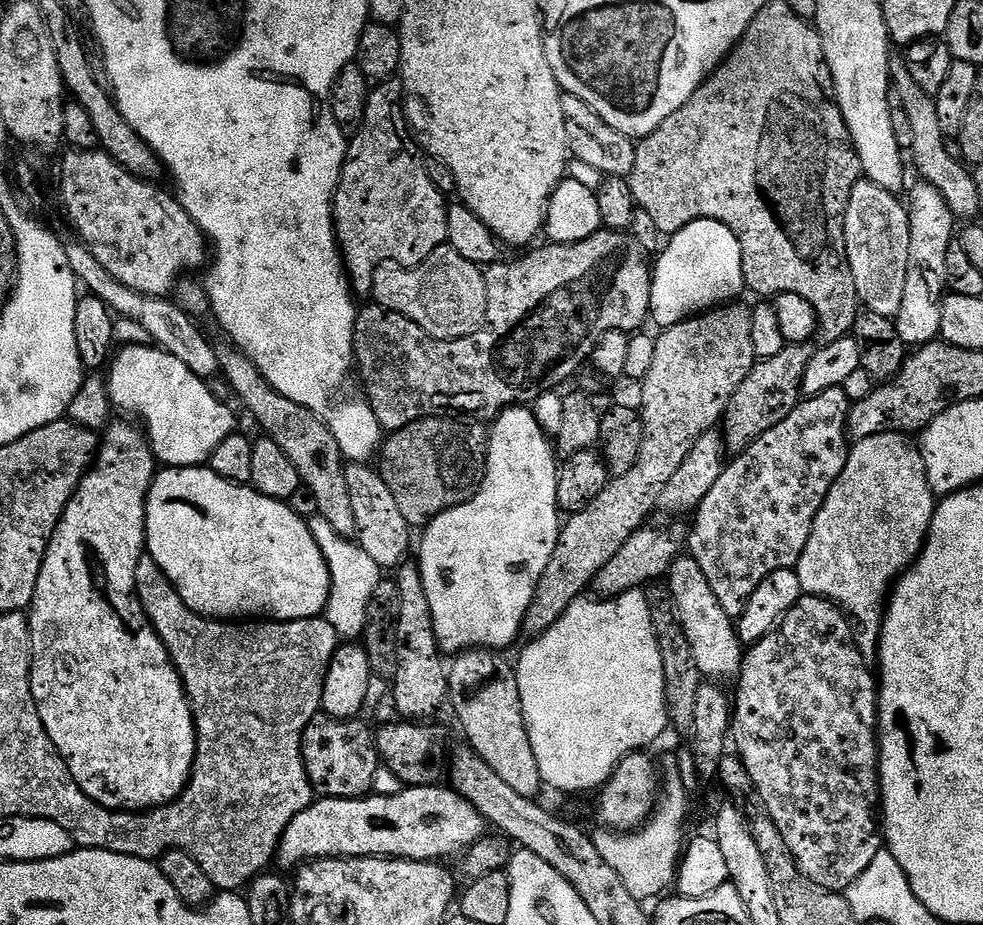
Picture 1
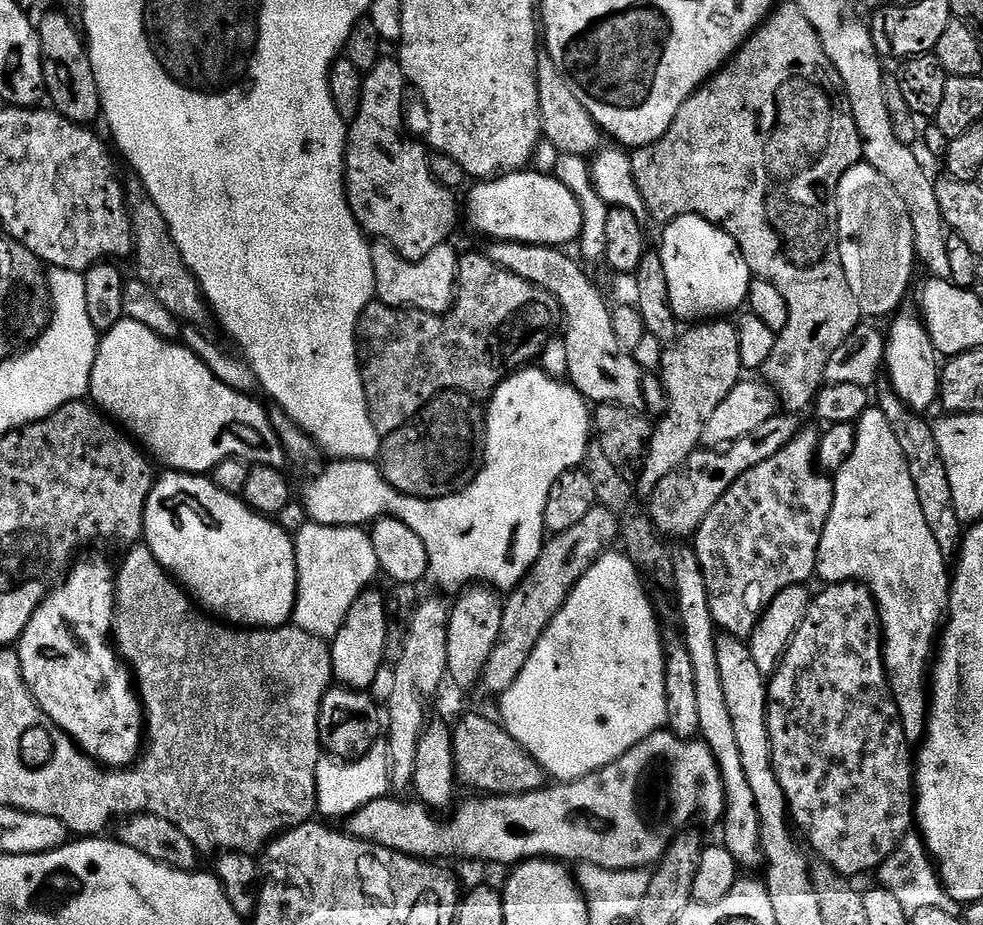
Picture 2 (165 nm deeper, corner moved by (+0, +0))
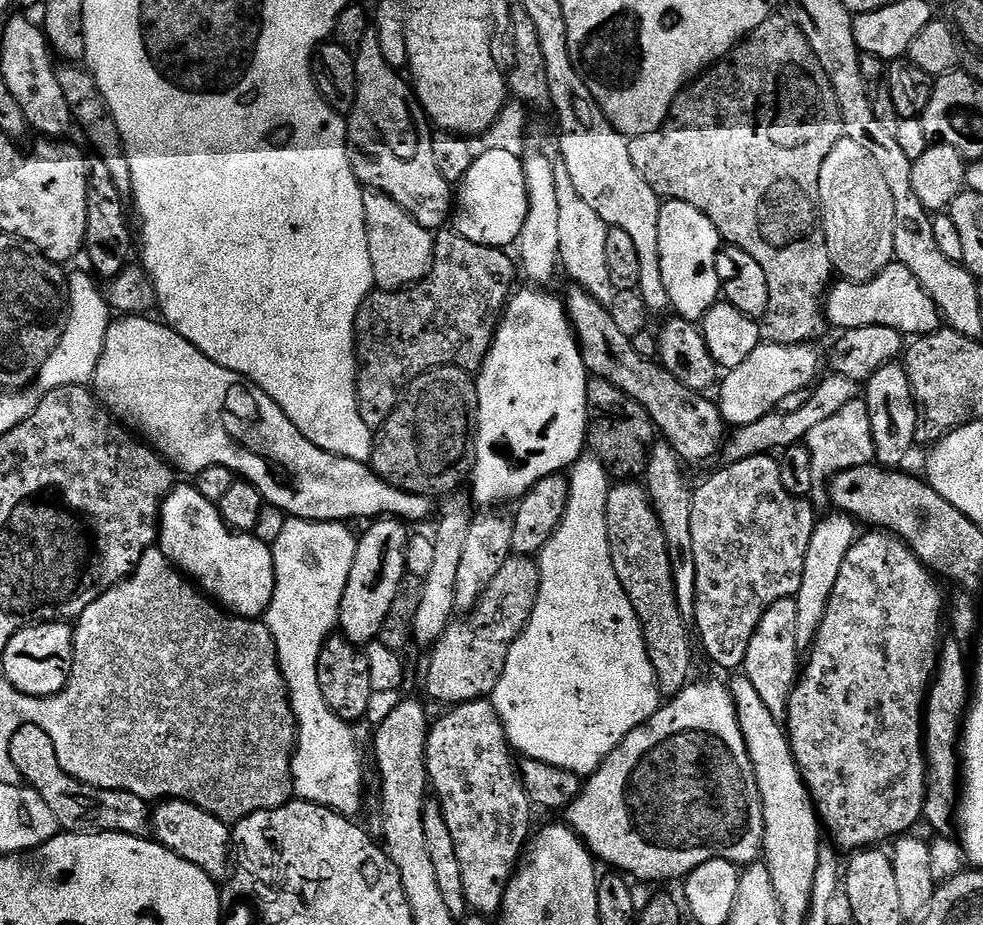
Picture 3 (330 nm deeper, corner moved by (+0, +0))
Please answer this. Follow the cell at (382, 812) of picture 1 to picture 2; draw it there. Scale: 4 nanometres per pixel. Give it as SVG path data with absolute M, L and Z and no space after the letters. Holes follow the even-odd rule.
M661 730L650 734L642 742L638 742L626 754L622 754L622 758L618 758L610 766L606 766L601 772L591 772L577 780L567 782L552 782L543 788L539 788L536 792L527 792L526 794L518 794L517 796L490 796L485 795L480 800L468 800L460 809L457 807L451 813L445 824L442 824L435 816L433 809L419 802L392 800L391 795L386 795L381 800L371 800L360 805L355 812L347 817L348 825L346 831L349 836L355 836L358 840L365 840L371 844L377 844L383 848L388 848L391 852L401 852L403 856L414 856L417 858L436 858L432 856L465 856L468 860L489 860L492 864L508 864L507 866L515 866L525 860L534 860L537 858L551 858L557 862L569 862L568 860L581 860L581 865L596 864L600 868L606 869L629 869L641 868L647 869L649 866L655 865L663 856L668 848L670 840L675 839L680 833L691 824L695 818L696 812L700 812L700 816L708 824L719 825L724 818L724 787L721 784L720 771L716 765L716 759L712 751L707 748L704 741L699 738L683 740L678 738L673 732Z

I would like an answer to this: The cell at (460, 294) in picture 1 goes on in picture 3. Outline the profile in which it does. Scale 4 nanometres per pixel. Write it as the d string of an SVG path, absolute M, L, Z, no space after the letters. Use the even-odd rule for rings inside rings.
M365 191L364 209L366 242L370 246L370 266L374 266L376 288L381 292L398 292L401 288L420 283L431 270L436 255L433 233L406 214L406 210L402 210L402 206L384 192Z

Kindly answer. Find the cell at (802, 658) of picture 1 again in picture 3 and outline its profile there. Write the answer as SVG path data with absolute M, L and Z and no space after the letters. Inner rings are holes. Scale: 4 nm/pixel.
M883 530L865 532L868 533L865 536L863 533L846 554L846 562L842 562L842 570L838 573L834 594L830 594L830 602L826 606L826 618L822 618L822 626L818 630L816 641L812 643L807 653L806 663L790 694L786 717L786 735L796 764L800 767L804 785L808 788L808 795L812 798L818 820L827 839L829 836L833 840L829 841L837 849L845 848L848 854L883 845L883 840L891 841L893 838L911 833L915 829L912 827L916 823L918 825L921 823L924 815L924 795L928 789L928 763L924 760L926 685L933 679L938 668L938 649L942 644L940 624L942 628L942 621L946 616L946 596L940 593L940 588L936 585L937 577L924 567L923 562L892 533Z

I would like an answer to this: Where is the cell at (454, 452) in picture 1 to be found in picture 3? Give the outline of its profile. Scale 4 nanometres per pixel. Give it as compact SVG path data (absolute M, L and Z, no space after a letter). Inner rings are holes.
M432 368L409 384L408 391L400 397L399 406L375 433L370 461L372 471L377 472L390 486L410 494L444 498L455 493L459 489L456 487L471 477L472 466L476 463L474 425L477 414L478 390L473 373L465 372L463 368Z

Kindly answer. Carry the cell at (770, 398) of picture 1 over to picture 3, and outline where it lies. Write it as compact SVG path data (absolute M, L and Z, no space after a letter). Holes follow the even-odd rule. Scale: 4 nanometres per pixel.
M773 14L741 40L723 60L716 61L711 68L696 77L685 87L683 92L676 95L671 110L668 111L668 119L658 130L642 136L633 136L628 141L630 158L634 158L634 166L642 178L646 178L646 186L654 190L661 201L681 200L694 210L706 214L710 222L718 230L721 241L725 245L746 250L762 271L766 273L766 282L770 282L770 306L766 310L763 321L760 324L760 335L769 344L812 344L823 334L826 329L826 313L824 302L828 289L834 280L834 269L830 250L826 246L826 234L824 233L824 222L820 215L820 171L824 160L830 158L830 150L840 140L845 139L844 123L842 114L838 110L838 98L834 94L834 86L830 86L830 78L826 78L826 70L818 62L818 58L812 53L810 42L806 42L806 34L794 23L791 15Z

